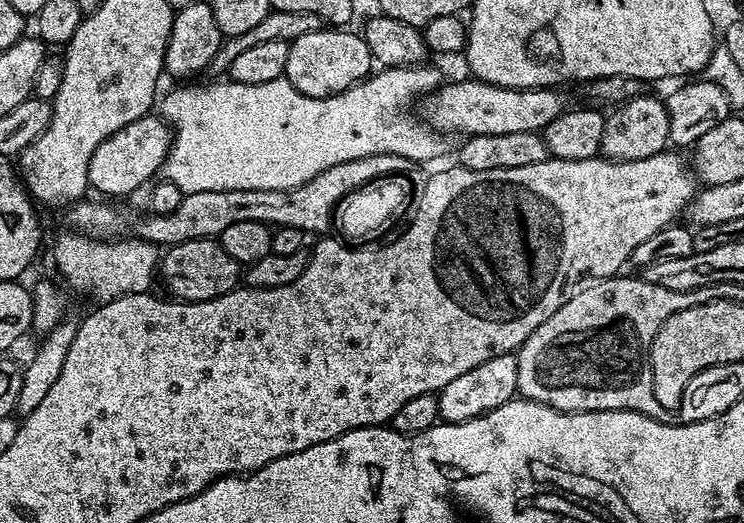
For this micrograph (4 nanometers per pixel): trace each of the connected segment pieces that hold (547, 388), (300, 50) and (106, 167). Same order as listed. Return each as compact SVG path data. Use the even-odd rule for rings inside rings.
M617 274L606 280L597 280L569 296L563 306L515 353L518 362L517 393L525 400L549 404L559 412L641 412L655 420L664 420L665 410L654 398L651 380L649 352L652 339L658 334L660 324L682 308L698 306L711 300L722 300L726 296L725 285L711 284L698 290L665 290L654 286L635 275Z
M332 26L320 28L317 32L302 34L302 38L288 45L290 58L286 58L283 79L290 81L294 90L310 98L326 98L353 88L361 80L368 79L374 68L370 46L366 46L359 31L337 30Z
M149 114L130 122L130 126L122 126L118 134L110 134L98 150L94 150L94 158L90 158L88 182L93 189L105 192L105 197L122 196L128 198L138 186L153 179L156 172L161 171L164 160L168 156L168 147L172 144L172 130L160 119L159 115Z

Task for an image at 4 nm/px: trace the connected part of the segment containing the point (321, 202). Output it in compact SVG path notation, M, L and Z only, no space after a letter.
M378 154L377 156L367 156L366 158L354 158L350 162L342 162L338 166L330 166L330 170L322 170L322 174L318 174L314 178L310 178L310 182L306 182L297 188L279 188L278 190L198 190L197 192L187 193L181 204L171 214L144 214L140 221L136 224L135 235L141 240L147 240L149 243L157 246L171 246L173 244L181 244L182 242L190 242L191 240L211 240L219 238L222 230L226 230L233 222L262 222L276 228L297 228L305 234L312 232L320 232L316 234L324 234L327 228L334 220L334 213L338 202L342 198L346 198L346 194L350 194L354 190L358 190L358 186L366 186L366 182L370 182L374 178L382 178L390 174L411 173L414 168L413 161L402 158L398 154Z

